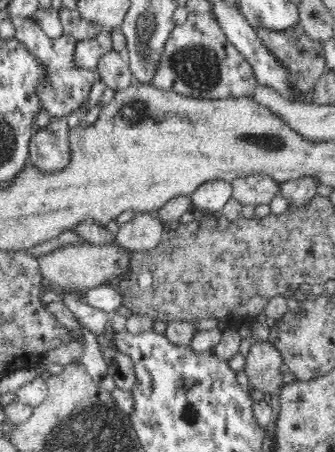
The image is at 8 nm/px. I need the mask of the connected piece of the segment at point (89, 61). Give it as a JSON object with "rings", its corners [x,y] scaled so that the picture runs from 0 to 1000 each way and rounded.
{"rings":[[[307,60],[287,82],[227,95],[224,139],[239,150],[287,153],[296,131],[331,115],[337,60]]]}

